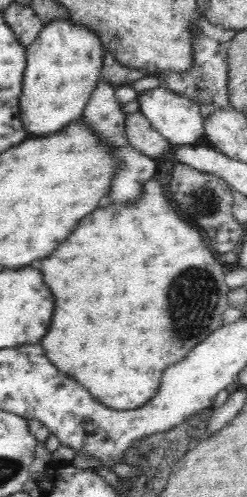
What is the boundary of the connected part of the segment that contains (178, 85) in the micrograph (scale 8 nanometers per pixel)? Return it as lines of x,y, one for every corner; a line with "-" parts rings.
197,29
193,43
193,64
187,72
168,72
158,75
159,85
186,96
198,104
201,110
202,121
207,120
212,113
231,107
228,97
229,69
227,66
227,50
220,46
220,42
212,40

